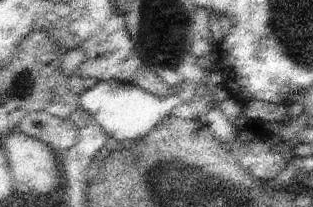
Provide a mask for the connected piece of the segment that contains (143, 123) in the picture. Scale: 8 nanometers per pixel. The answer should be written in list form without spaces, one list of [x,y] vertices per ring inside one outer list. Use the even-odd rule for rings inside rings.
[[[106,80],[97,82],[91,89],[86,89],[86,92],[80,95],[80,102],[81,107],[94,117],[109,137],[122,142],[122,140],[146,138],[158,124],[172,116],[172,110],[184,101],[179,93],[161,98],[135,84],[123,83],[121,80]]]

